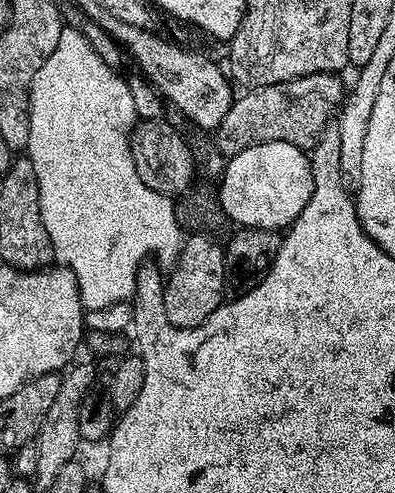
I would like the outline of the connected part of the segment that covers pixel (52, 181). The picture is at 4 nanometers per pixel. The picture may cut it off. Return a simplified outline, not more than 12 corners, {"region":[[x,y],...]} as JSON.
{"region":[[68,26],[28,91],[53,257],[87,310],[186,239],[128,81]]}

